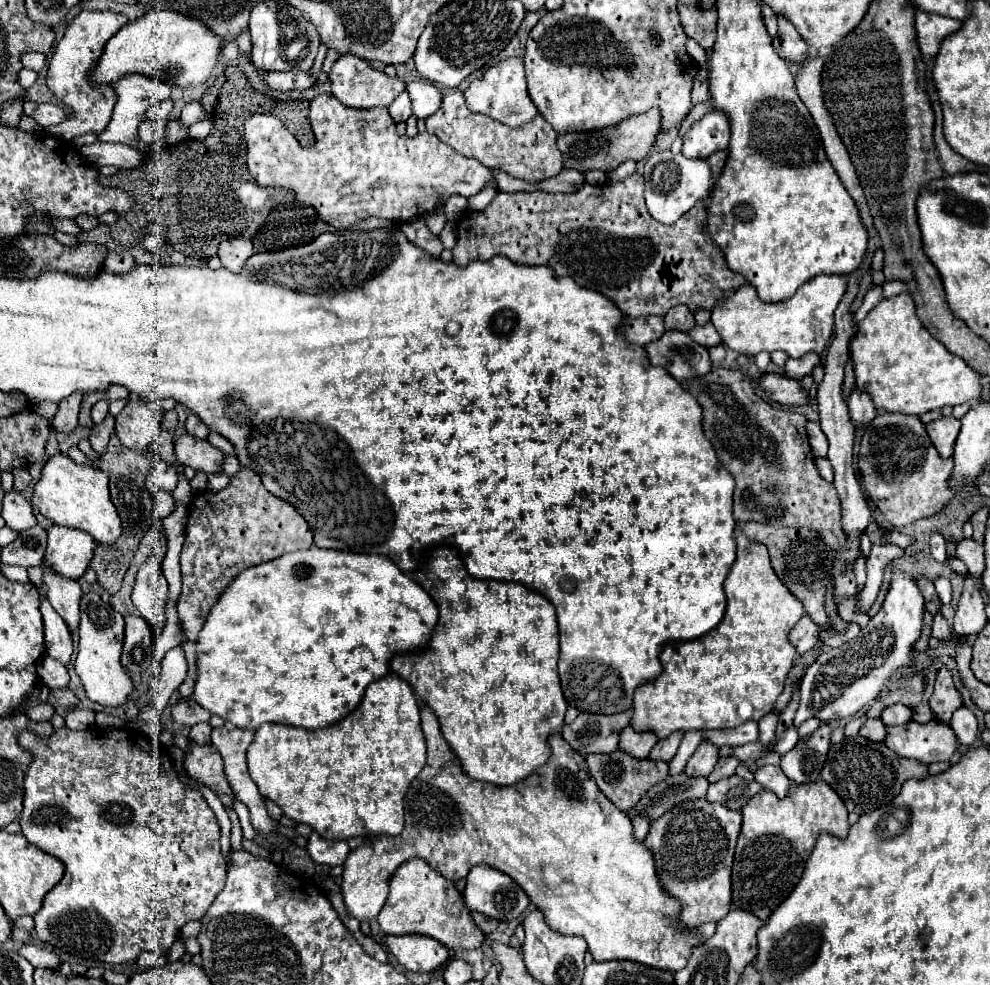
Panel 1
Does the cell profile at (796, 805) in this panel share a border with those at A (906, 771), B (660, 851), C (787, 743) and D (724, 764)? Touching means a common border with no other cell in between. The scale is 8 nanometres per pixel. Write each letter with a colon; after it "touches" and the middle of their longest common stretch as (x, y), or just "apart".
A: touches (836, 793)
B: touches (733, 857)
C: apart
D: apart

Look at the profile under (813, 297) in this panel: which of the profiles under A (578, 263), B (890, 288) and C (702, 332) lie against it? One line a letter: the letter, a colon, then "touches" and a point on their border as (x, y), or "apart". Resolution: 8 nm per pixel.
A: touches (727, 295)
B: apart
C: touches (717, 331)

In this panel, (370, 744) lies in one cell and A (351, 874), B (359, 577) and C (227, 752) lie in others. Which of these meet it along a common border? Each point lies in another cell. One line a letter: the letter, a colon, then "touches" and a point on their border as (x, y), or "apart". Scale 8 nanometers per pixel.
A: touches (411, 781)
B: touches (332, 722)
C: touches (249, 771)

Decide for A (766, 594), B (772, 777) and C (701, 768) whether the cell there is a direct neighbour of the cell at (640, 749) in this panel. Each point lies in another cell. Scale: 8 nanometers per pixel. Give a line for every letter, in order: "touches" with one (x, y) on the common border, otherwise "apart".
A: touches (644, 732)
B: apart
C: apart

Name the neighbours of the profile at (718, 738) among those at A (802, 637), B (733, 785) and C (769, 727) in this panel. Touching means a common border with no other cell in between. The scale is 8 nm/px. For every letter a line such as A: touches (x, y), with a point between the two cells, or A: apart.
A: apart
B: apart
C: touches (758, 731)

